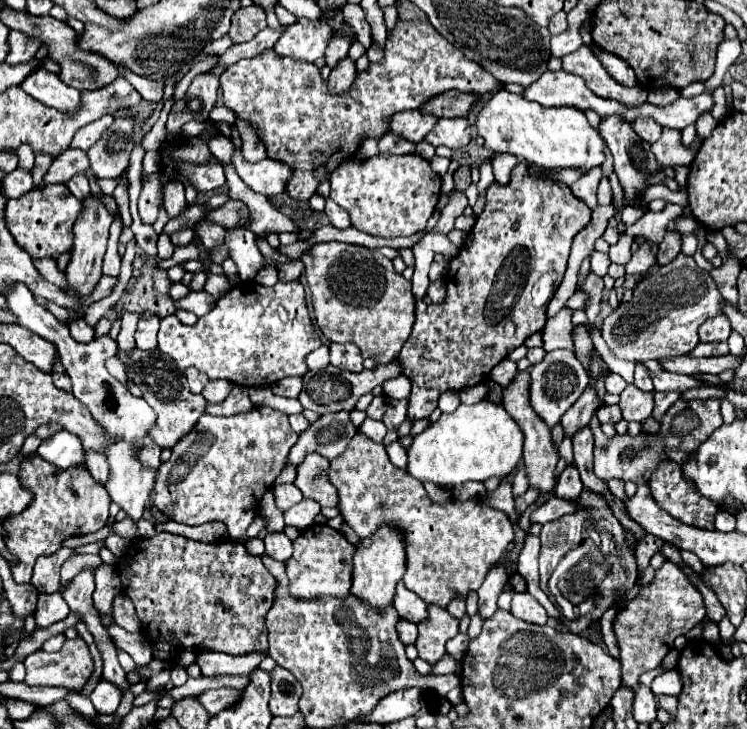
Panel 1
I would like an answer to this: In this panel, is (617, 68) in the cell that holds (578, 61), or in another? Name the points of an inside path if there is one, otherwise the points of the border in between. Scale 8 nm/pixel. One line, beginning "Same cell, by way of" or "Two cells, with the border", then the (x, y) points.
Two cells, with the border (602, 63), (604, 69), (606, 69), (606, 71), (616, 81), (618, 81), (619, 84), (626, 85), (626, 87), (633, 87), (635, 84), (637, 84)

